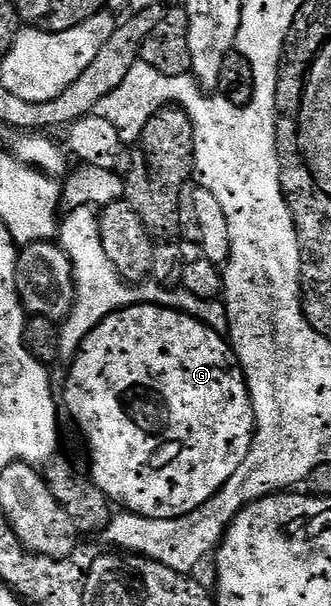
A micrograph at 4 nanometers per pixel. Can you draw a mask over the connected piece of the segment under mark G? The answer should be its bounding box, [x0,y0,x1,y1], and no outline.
[64,304,254,519]

